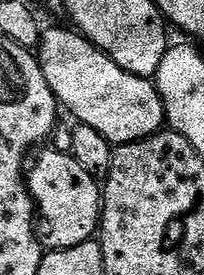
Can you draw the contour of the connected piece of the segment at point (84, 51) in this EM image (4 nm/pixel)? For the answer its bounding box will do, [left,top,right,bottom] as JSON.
[39,29,166,147]

